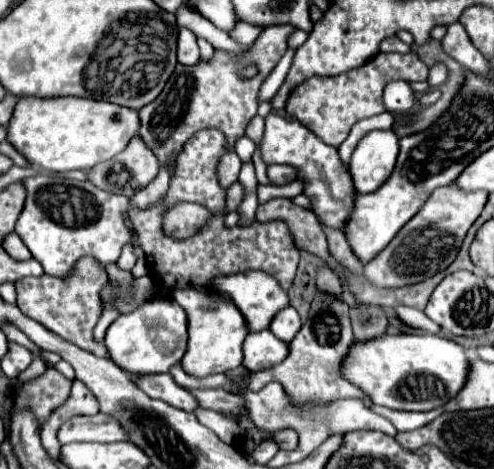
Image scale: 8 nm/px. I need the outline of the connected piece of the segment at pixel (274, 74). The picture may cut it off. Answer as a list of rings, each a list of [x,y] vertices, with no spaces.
[[[289,49],[287,55],[281,57],[281,61],[275,65],[275,69],[271,71],[271,75],[263,81],[263,85],[261,85],[261,89],[259,89],[259,103],[265,103],[267,99],[271,99],[271,97],[277,93],[277,89],[281,87],[287,71],[289,71],[289,67],[291,67],[293,53],[295,53],[295,51]]]

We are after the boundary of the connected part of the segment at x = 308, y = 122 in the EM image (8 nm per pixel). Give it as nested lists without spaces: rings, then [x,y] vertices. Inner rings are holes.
[[[379,53],[377,57],[373,57],[369,63],[335,75],[335,77],[311,77],[307,81],[303,81],[301,85],[297,85],[285,105],[285,111],[295,117],[297,121],[301,121],[301,125],[305,125],[309,131],[313,131],[317,137],[321,137],[327,145],[339,147],[351,127],[355,125],[355,121],[365,119],[365,117],[373,117],[381,111],[385,111],[381,95],[383,95],[383,87],[389,81],[395,79],[405,79],[409,83],[413,81],[427,81],[429,77],[429,67],[421,61],[421,57],[417,53]]]

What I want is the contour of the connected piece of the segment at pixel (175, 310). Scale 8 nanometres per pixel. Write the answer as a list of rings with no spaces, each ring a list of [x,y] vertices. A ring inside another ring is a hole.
[[[153,299],[113,321],[105,335],[109,359],[127,375],[167,373],[187,349],[187,317],[173,299]]]

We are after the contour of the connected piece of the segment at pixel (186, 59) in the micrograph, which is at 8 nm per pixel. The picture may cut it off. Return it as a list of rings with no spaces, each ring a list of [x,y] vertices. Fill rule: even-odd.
[[[187,27],[179,29],[179,39],[177,39],[177,59],[183,65],[193,65],[199,61],[199,47],[197,47],[197,37],[193,31]]]

